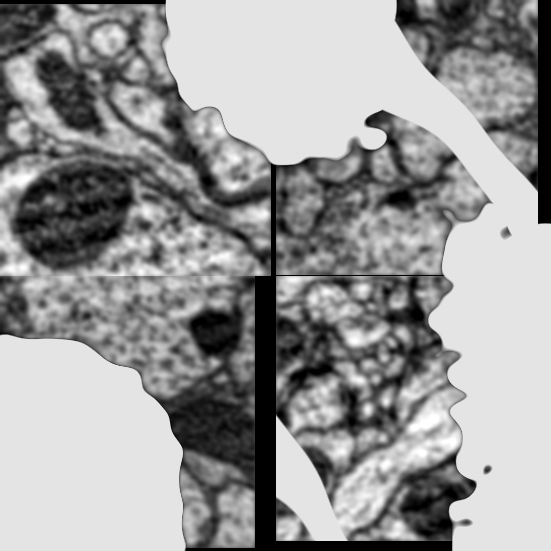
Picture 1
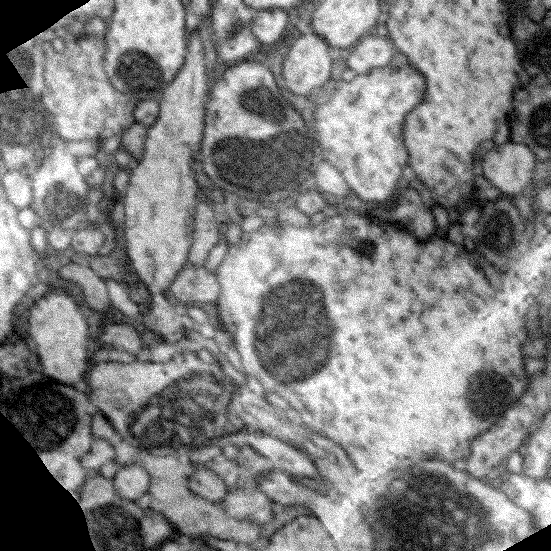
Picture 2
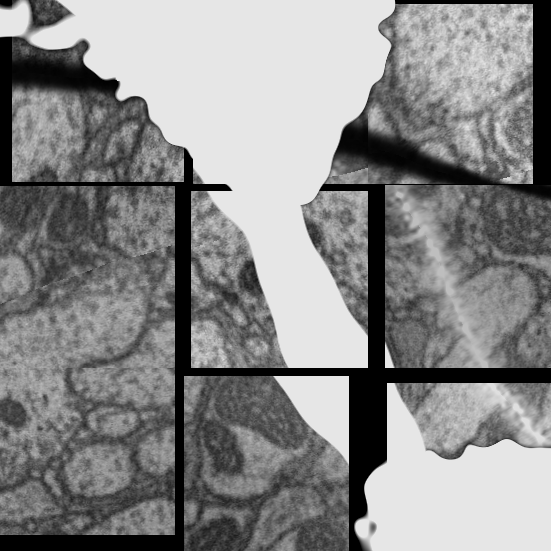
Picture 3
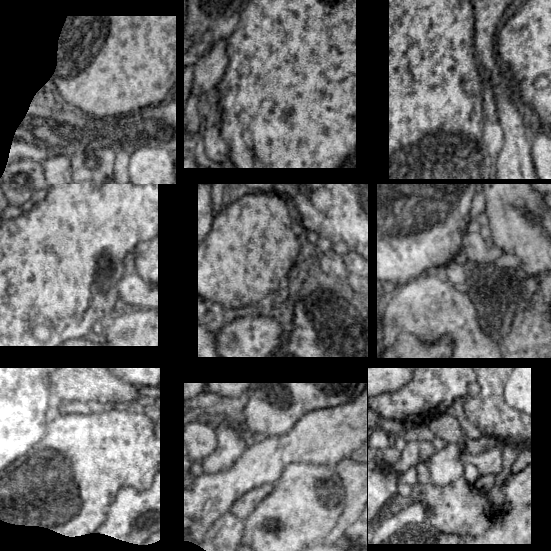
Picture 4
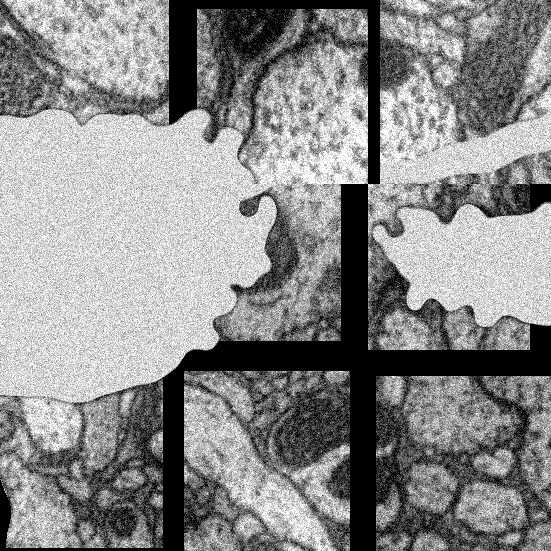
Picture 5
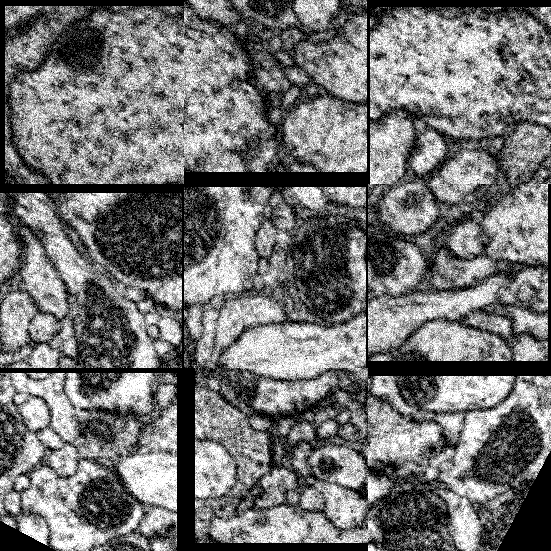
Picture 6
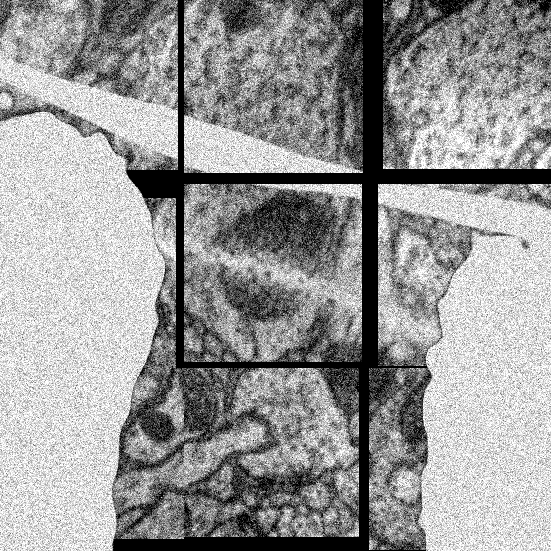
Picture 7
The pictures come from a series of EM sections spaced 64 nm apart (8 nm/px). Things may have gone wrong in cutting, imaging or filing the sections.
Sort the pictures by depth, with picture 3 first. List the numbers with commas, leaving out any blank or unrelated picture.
3, 2, 5, 6, 1, 4, 7

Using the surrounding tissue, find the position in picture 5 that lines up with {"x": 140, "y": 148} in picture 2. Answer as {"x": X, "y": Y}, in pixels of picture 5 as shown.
{"x": 225, "y": 493}

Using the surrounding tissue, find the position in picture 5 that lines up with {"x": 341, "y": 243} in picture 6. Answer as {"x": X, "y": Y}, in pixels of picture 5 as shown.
{"x": 339, "y": 437}

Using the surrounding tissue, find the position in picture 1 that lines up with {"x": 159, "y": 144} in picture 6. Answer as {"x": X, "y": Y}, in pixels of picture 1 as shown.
{"x": 105, "y": 279}

